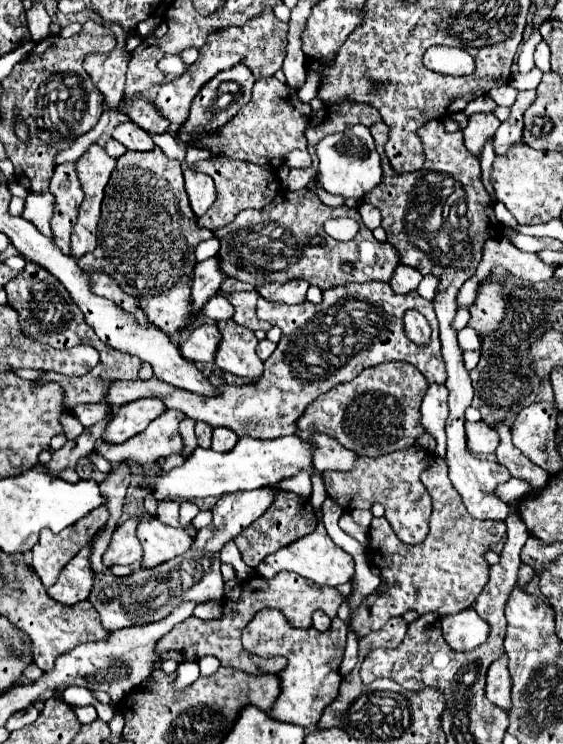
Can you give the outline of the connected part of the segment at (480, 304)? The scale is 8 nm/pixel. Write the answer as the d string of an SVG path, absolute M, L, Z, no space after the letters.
M488 279L482 283L482 291L478 293L474 305L470 307L470 327L474 327L480 335L486 335L488 331L494 331L498 327L498 321L504 319L504 291L502 285Z

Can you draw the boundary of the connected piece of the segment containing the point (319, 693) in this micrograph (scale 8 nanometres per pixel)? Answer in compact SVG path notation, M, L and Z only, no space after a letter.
M262 609L242 631L242 645L246 651L256 653L260 657L276 657L282 655L288 659L288 667L278 673L282 683L282 693L276 699L270 715L284 723L294 723L300 727L312 727L320 721L324 707L332 703L338 695L340 687L340 663L346 647L348 625L340 617L332 619L328 631L318 631L314 627L298 629L286 621L284 615L276 609Z

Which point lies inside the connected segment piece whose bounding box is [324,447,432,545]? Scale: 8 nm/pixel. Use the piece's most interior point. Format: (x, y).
(394, 480)

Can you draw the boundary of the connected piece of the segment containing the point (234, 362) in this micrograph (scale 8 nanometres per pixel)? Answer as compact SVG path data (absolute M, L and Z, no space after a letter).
M224 321L216 323L220 333L222 333L222 343L216 351L214 363L232 375L246 377L246 379L260 379L264 365L260 357L256 355L256 345L258 339L254 337L252 331L246 327L240 327L236 321Z

